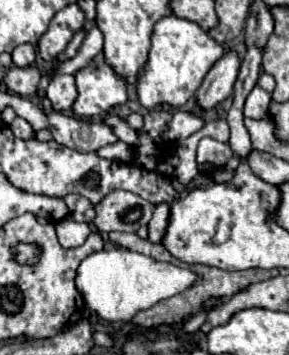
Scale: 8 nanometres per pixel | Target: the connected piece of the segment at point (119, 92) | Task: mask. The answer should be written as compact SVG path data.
M104 52L92 58L92 62L80 68L76 74L78 98L72 106L76 116L102 118L112 106L120 106L128 100L128 82L104 62Z

